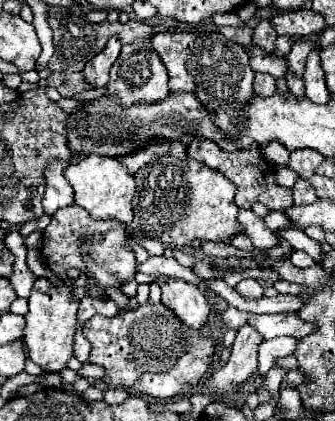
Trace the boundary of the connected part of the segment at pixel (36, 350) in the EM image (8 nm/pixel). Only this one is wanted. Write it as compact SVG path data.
M74 284L52 286L48 292L32 290L28 298L28 314L26 328L24 328L24 342L28 348L28 356L32 362L42 366L48 372L60 372L66 368L66 362L72 358L74 348L74 332L76 332L76 310L78 300L74 300Z

